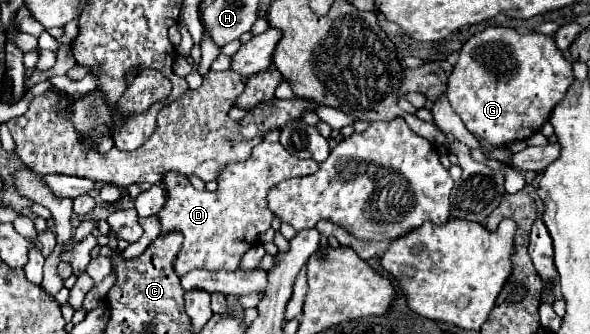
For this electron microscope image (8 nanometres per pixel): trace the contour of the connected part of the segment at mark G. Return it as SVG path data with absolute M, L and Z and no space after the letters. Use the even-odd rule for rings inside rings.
M487 27L463 45L459 61L449 77L447 99L453 111L463 119L465 127L481 141L483 149L493 151L497 145L507 145L533 135L549 119L553 107L565 97L573 79L571 63L557 51L557 47L553 47L553 37L539 33L519 35L515 29L507 27Z

